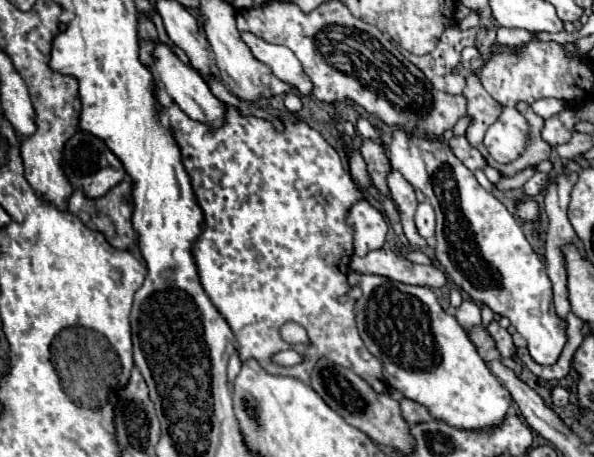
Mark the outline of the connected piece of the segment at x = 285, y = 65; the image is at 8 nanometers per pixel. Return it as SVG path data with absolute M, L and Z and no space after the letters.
M243 33L241 39L251 49L253 57L259 59L261 63L265 63L273 71L275 77L279 77L285 83L295 85L301 95L309 95L311 93L311 83L303 75L301 63L297 61L297 57L293 55L291 49L287 49L283 45L267 43L267 41L251 35L251 33Z

